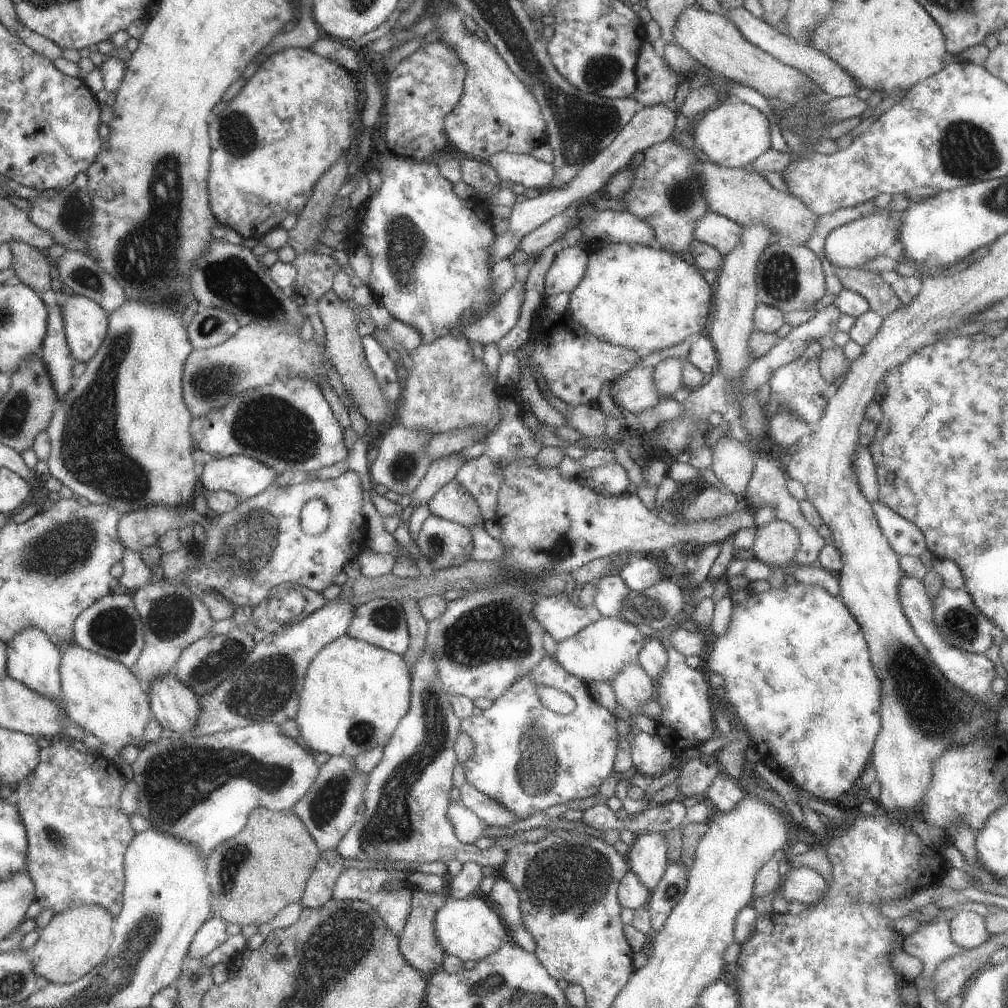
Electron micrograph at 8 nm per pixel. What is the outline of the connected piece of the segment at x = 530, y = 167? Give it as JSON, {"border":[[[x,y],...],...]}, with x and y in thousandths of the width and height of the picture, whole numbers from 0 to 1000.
{"border":[[[494,151],[482,159],[494,177],[512,181],[523,187],[543,188],[550,179],[550,164],[534,159],[522,152]]]}

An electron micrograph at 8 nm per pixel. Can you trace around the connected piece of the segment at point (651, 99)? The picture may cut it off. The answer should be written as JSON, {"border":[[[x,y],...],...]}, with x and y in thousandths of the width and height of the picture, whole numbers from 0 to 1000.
{"border":[[[639,41],[631,64],[632,84],[626,96],[637,105],[668,102],[677,74],[665,69],[661,60],[649,52],[644,41]]]}

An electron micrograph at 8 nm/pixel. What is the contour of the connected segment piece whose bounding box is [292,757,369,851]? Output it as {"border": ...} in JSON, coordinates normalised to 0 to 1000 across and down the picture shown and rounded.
{"border":[[[327,751],[325,756],[320,758],[315,765],[315,770],[312,773],[312,778],[300,789],[300,792],[292,798],[290,805],[302,816],[302,819],[308,825],[310,833],[313,839],[320,843],[333,843],[333,839],[347,820],[358,811],[355,808],[357,798],[361,796],[361,784],[363,784],[363,774],[366,768],[359,768],[351,760],[351,751]]]}

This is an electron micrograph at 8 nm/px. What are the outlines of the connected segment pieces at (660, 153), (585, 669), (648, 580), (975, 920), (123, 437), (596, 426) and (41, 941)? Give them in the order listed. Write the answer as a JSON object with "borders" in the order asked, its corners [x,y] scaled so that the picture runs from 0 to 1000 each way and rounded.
{"borders":[[[[667,133],[659,141],[647,143],[638,152],[638,161],[625,165],[629,179],[624,189],[614,198],[619,200],[621,210],[645,222],[651,240],[661,250],[683,250],[688,238],[688,220],[704,210],[696,190],[696,177],[692,177],[692,169],[688,169],[694,158],[687,149],[674,143]]],[[[598,609],[595,615],[577,623],[573,629],[555,635],[551,639],[551,655],[563,669],[576,673],[582,680],[589,676],[607,677],[609,669],[613,669],[617,661],[633,658],[633,647],[641,636],[642,632],[630,619],[610,609]]],[[[648,554],[633,555],[621,560],[614,572],[626,586],[637,587],[661,573],[658,564],[659,561]]],[[[965,904],[949,905],[942,913],[942,923],[944,935],[959,943],[974,942],[982,930],[976,910]]],[[[126,296],[109,313],[107,314],[107,327],[99,345],[95,351],[86,359],[85,367],[71,382],[69,391],[65,391],[63,397],[60,397],[55,402],[55,408],[45,425],[50,435],[50,450],[45,458],[48,459],[48,471],[60,476],[61,480],[71,486],[74,494],[83,499],[112,502],[115,506],[122,509],[131,506],[141,506],[147,502],[188,502],[195,492],[194,482],[197,479],[197,462],[190,454],[190,447],[193,439],[188,433],[188,419],[190,412],[184,402],[182,395],[182,363],[187,351],[190,349],[191,343],[188,341],[186,332],[187,313],[179,312],[175,304],[171,302],[149,302],[147,298],[137,298],[137,296]]],[[[592,402],[565,403],[560,411],[563,423],[566,423],[579,434],[577,439],[583,435],[597,433],[601,427],[601,412]]],[[[93,897],[67,901],[53,908],[50,915],[39,924],[34,938],[27,941],[34,964],[47,975],[64,977],[81,970],[103,954],[111,935],[113,914],[107,903]]]]}

